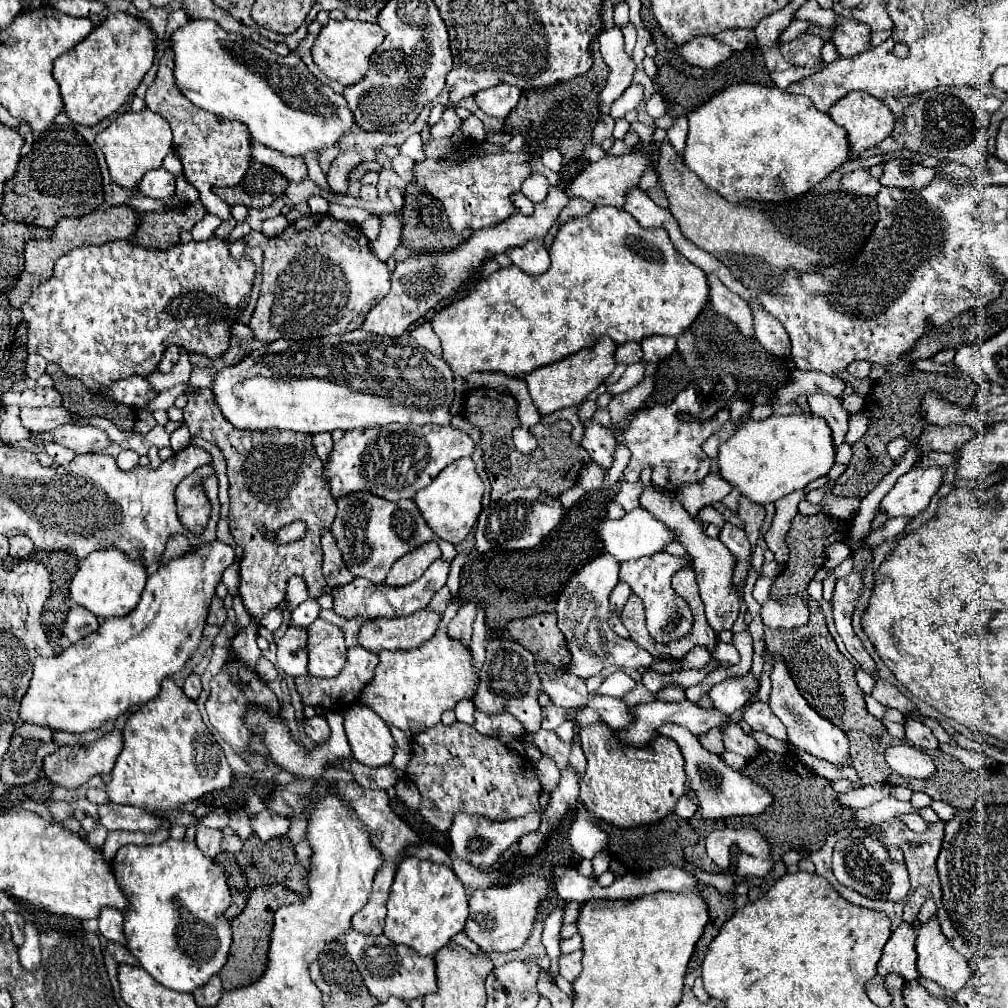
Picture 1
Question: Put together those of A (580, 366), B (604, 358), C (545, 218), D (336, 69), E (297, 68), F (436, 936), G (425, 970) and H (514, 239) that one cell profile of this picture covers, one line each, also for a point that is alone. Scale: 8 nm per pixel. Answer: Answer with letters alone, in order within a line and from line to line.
A B
C H
D
E
F
G

